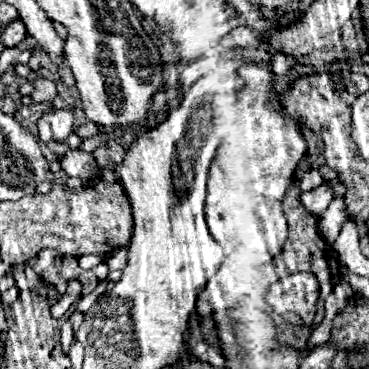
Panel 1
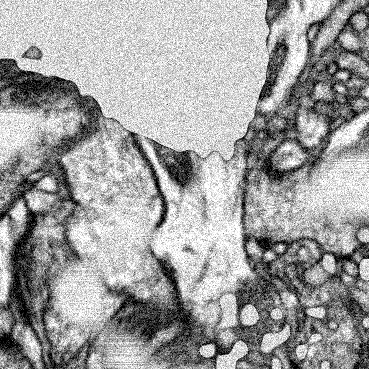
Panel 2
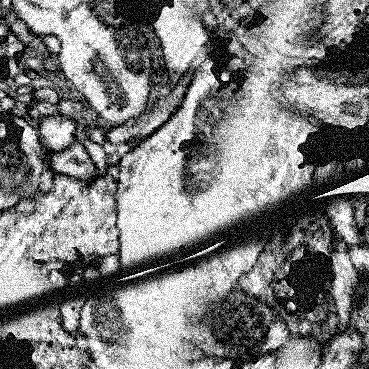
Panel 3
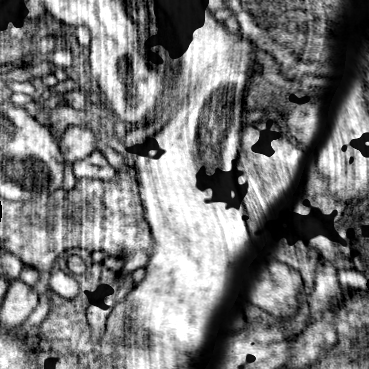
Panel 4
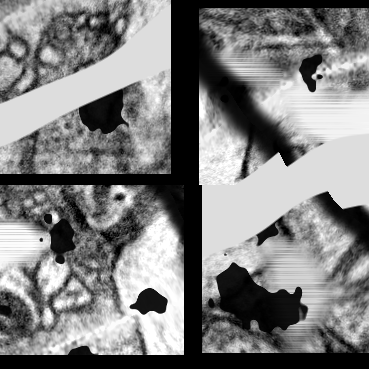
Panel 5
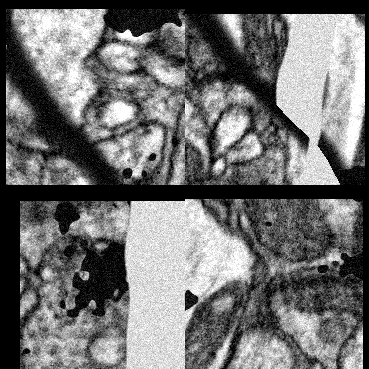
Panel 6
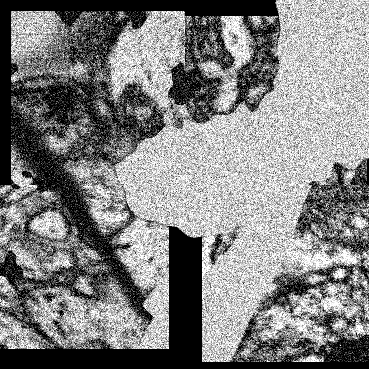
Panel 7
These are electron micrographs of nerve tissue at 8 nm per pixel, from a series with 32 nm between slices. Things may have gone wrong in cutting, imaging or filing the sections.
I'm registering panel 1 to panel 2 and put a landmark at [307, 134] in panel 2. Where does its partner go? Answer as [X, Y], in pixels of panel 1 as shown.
[60, 139]

